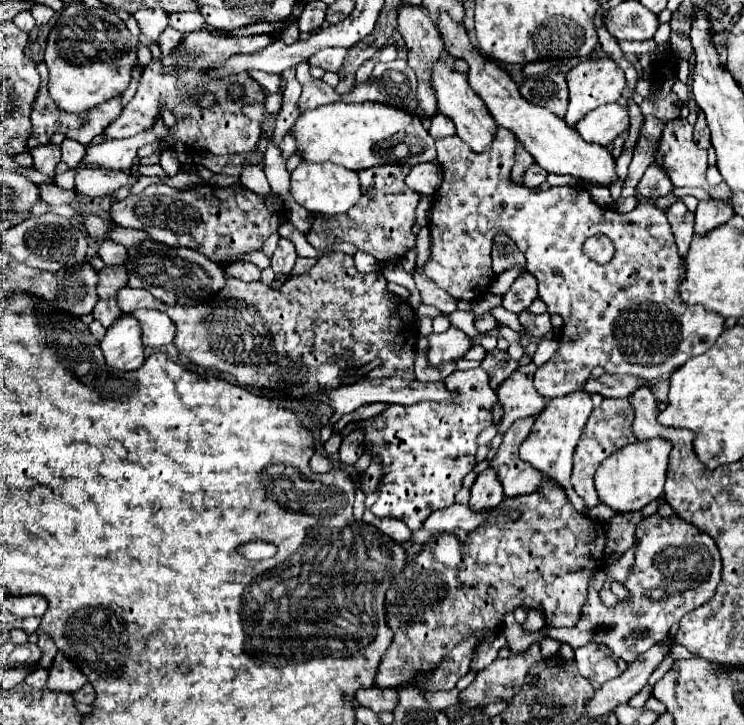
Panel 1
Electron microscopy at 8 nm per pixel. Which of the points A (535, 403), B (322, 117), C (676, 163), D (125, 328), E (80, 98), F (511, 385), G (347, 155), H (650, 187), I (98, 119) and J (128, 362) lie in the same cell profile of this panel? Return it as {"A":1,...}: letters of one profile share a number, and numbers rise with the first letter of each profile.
{"A":1,"B":2,"C":3,"D":4,"E":5,"F":1,"G":2,"H":6,"I":7,"J":4}

